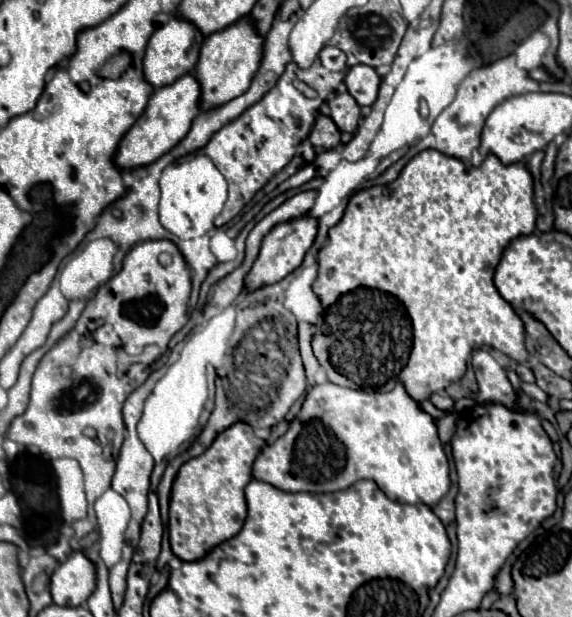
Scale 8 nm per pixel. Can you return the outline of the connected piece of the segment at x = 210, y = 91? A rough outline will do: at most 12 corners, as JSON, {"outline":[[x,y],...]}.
{"outline":[[247,18],[205,38],[193,68],[207,112],[241,96],[263,40]]}

